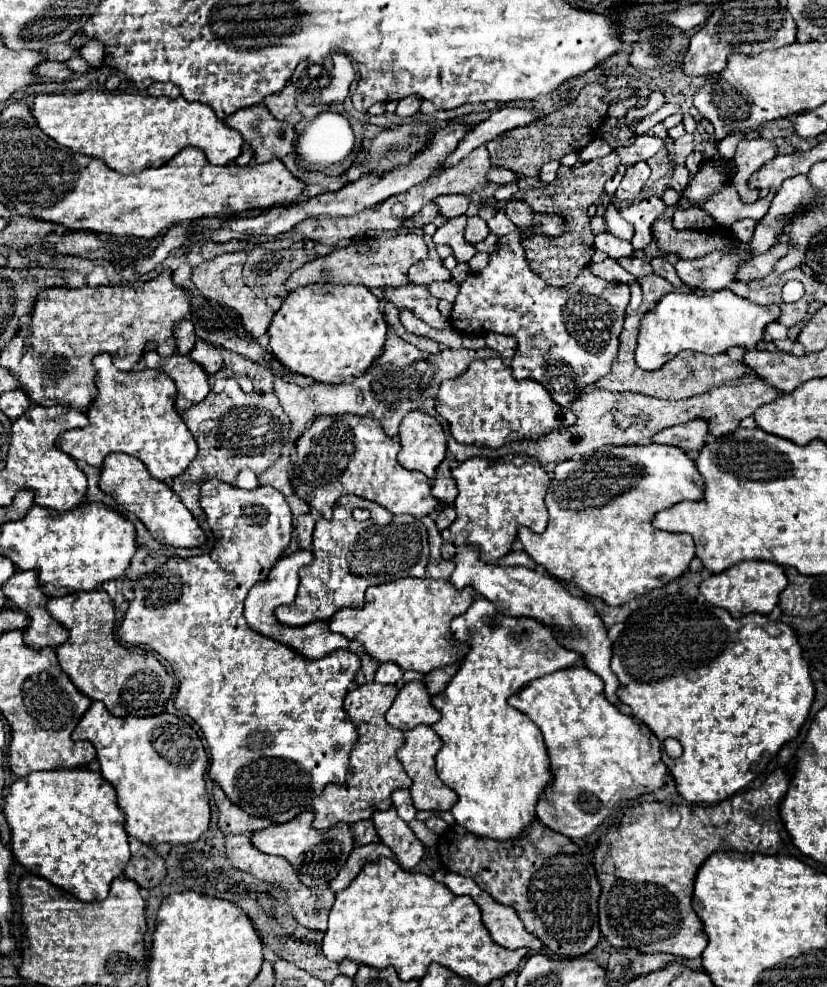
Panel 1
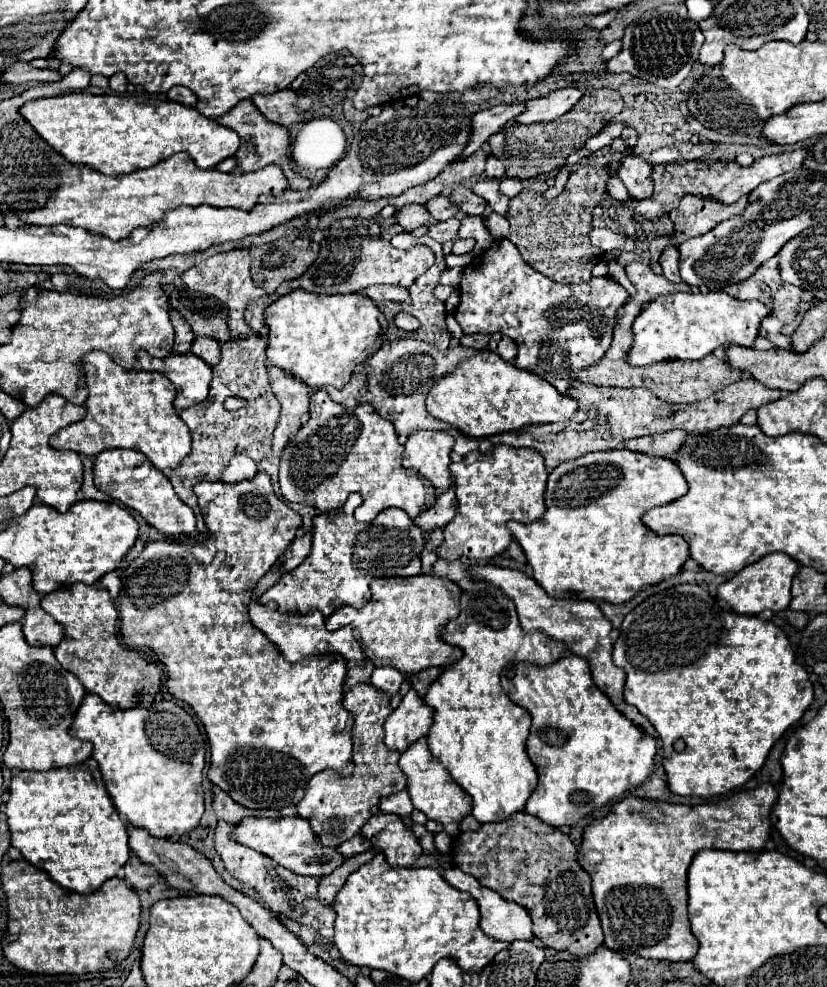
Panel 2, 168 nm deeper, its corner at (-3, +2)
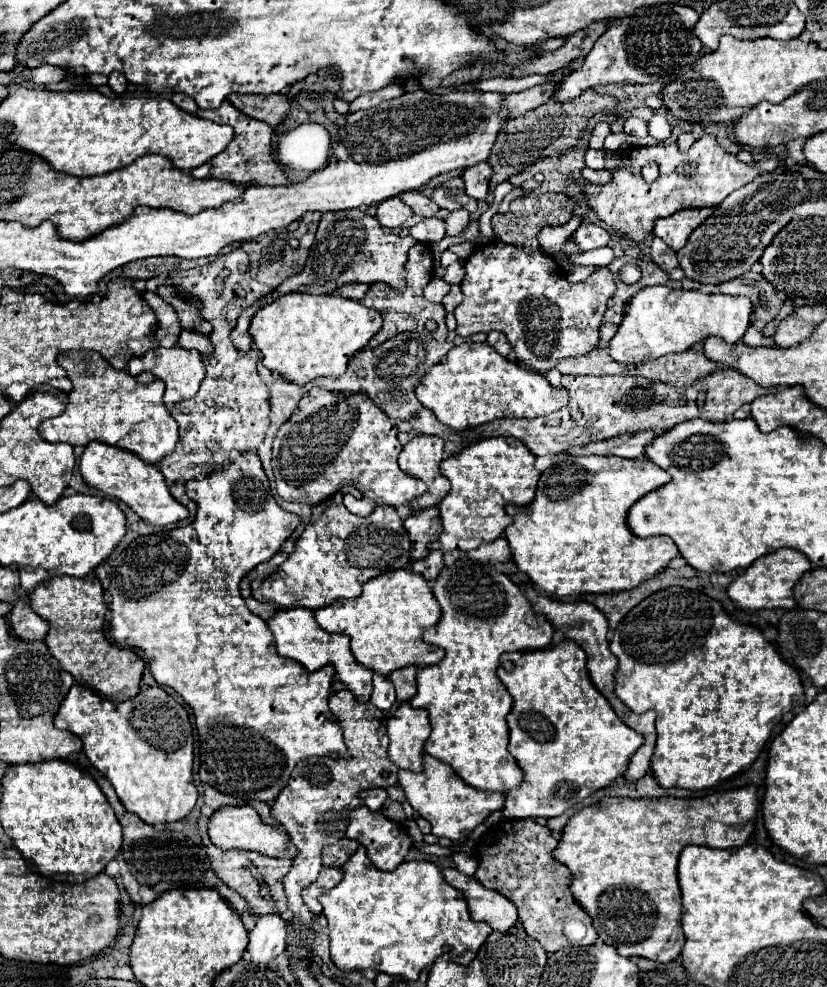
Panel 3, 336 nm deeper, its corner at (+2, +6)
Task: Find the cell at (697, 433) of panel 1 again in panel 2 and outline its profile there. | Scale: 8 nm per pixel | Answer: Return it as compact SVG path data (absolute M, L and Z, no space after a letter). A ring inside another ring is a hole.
M672 430L672 432L664 432L664 434L656 434L656 436L642 436L642 438L628 440L624 444L624 448L644 452L644 454L652 454L652 456L676 458L676 452L680 452L686 438L688 438L686 432Z

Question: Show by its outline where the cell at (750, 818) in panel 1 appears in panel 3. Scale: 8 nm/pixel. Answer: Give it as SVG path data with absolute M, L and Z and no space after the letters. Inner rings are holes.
M745 786L739 790L727 790L727 792L715 792L703 798L671 798L671 796L661 796L661 798L643 798L643 800L631 800L631 798L603 798L601 802L597 802L595 806L587 806L581 808L577 814L573 814L569 818L569 822L565 824L563 832L561 832L561 840L553 852L555 862L561 862L563 866L569 868L571 872L571 880L569 880L569 888L573 892L573 896L577 898L577 904L591 916L593 926L599 934L599 938L607 944L613 946L621 956L627 958L647 958L647 960L655 960L655 962L671 962L681 954L683 948L683 932L681 932L681 892L679 892L679 884L677 884L677 858L679 852L689 846L689 844L697 844L697 846L709 846L709 848L739 848L743 846L751 832L753 832L753 824L755 824L755 812L757 812L757 792L755 786Z

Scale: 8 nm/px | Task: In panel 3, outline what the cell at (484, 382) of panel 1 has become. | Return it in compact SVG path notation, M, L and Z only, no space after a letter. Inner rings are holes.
M461 344L453 346L443 362L429 368L429 372L415 386L421 404L435 412L435 416L461 432L495 418L537 418L561 410L569 402L565 388L551 386L543 374L523 370L503 358L489 344Z

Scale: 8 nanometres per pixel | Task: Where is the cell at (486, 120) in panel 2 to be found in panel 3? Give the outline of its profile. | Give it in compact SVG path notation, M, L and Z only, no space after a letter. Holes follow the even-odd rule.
M547 80L539 86L533 86L529 90L523 90L523 92L517 92L517 94L507 94L505 96L505 108L511 112L511 118L513 116L523 116L525 112L545 104L549 98L553 98L555 90L559 88L563 80Z

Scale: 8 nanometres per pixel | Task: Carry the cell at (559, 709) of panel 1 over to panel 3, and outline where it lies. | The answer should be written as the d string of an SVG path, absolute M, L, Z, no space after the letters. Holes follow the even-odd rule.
M563 640L551 646L559 648L543 648L533 652L506 652L501 655L497 668L499 680L505 684L507 692L513 698L513 708L507 714L509 724L509 752L517 760L519 768L525 772L525 778L519 788L513 788L505 794L503 818L519 820L519 818L555 818L565 810L579 804L579 800L587 798L595 790L609 786L615 778L619 778L629 764L629 758L643 744L643 736L625 726L605 696L591 684L591 678L585 668L585 652L573 642ZM513 662L513 670L505 672L502 664Z

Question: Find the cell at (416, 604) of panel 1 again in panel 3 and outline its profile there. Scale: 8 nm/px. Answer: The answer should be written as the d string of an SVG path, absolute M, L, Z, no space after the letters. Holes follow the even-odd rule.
M409 568L385 572L363 584L363 592L353 600L335 600L315 610L315 620L329 634L349 634L355 660L383 676L403 666L437 664L445 652L421 640L423 630L435 626L441 608L431 592L429 582Z

